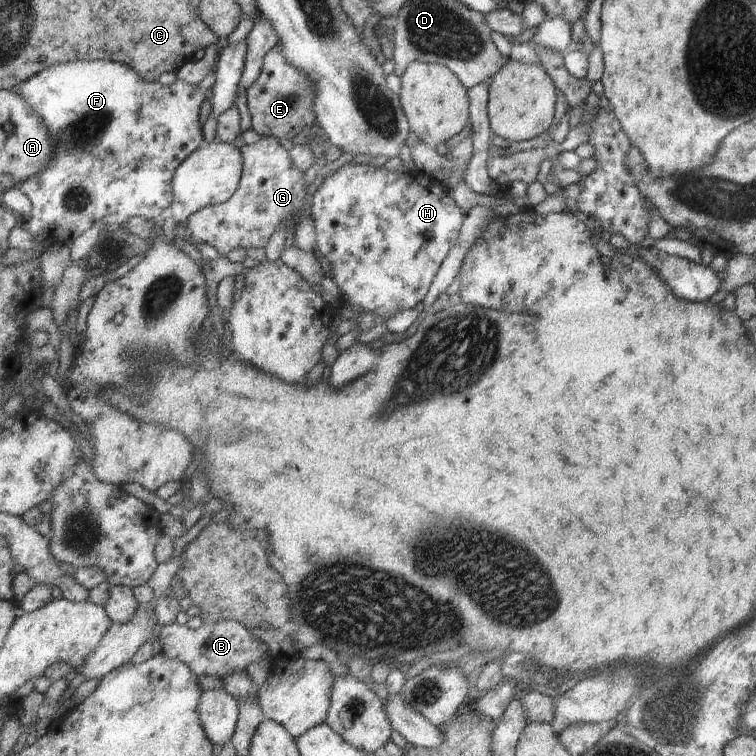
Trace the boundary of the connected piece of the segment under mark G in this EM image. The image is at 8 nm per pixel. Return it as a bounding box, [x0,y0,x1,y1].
[174,137,318,256]

